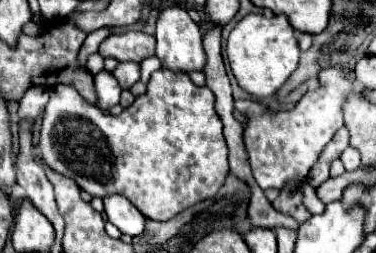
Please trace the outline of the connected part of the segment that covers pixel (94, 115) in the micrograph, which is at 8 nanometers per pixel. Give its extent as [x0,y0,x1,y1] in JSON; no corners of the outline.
[39,70,229,220]

